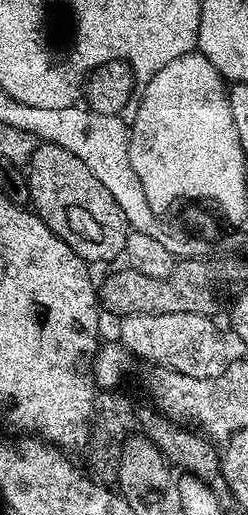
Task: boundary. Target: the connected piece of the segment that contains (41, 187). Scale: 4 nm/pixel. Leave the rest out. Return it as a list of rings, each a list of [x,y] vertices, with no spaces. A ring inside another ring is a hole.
[[[43,141],[32,154],[27,171],[28,194],[34,214],[59,234],[65,233],[67,224],[71,234],[80,240],[72,247],[82,260],[88,264],[110,262],[125,253],[129,224],[112,194],[96,181],[80,158],[55,143]]]

